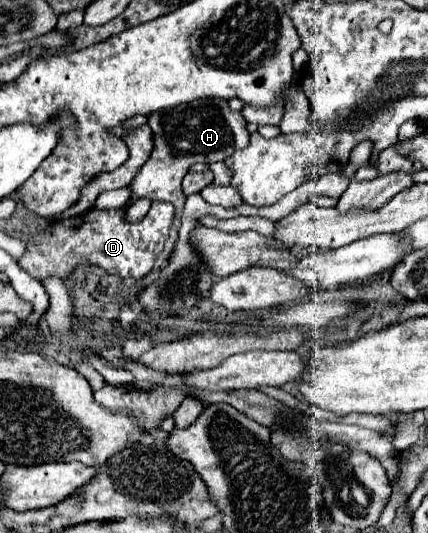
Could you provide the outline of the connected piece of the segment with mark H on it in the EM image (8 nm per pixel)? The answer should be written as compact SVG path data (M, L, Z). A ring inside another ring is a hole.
M205 98L189 104L181 104L169 110L159 110L147 116L147 124L153 130L153 152L149 160L141 166L137 176L127 184L131 202L141 198L167 200L177 206L181 214L185 204L185 194L181 190L181 180L195 162L223 162L235 150L241 150L249 142L249 132L245 130L245 120L241 112L233 112L227 106L227 100Z

